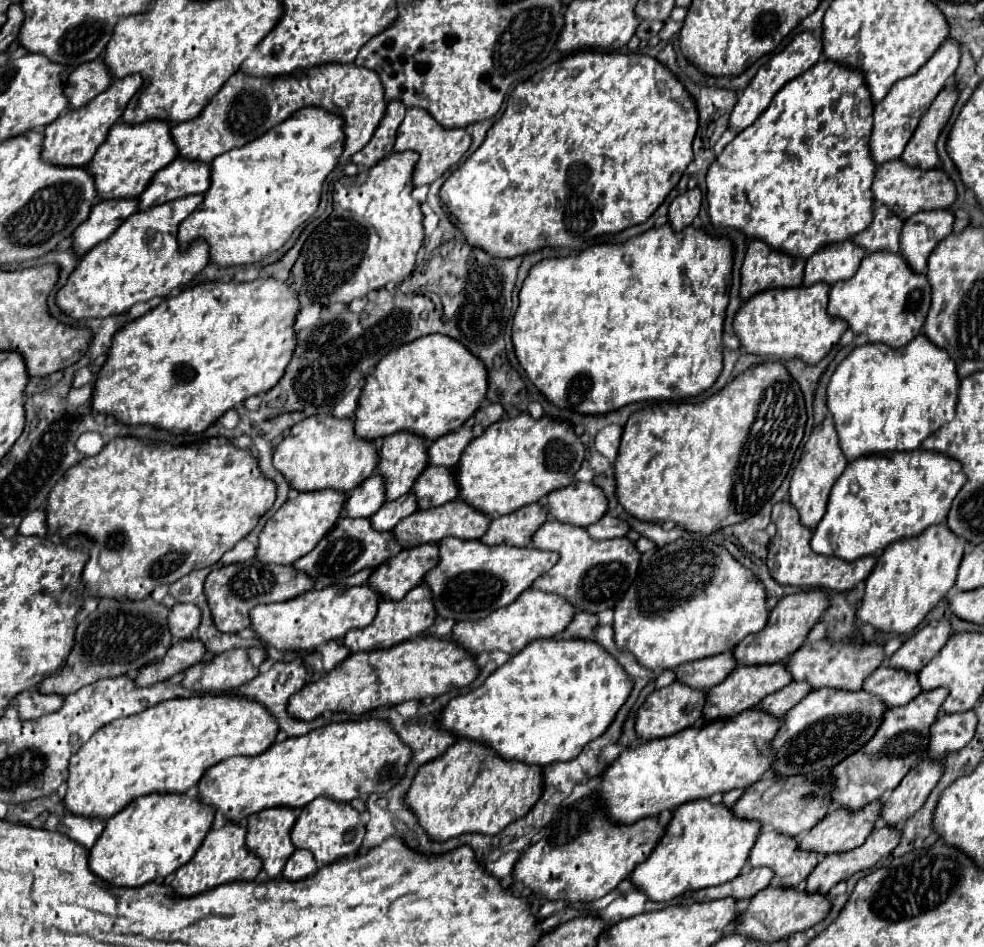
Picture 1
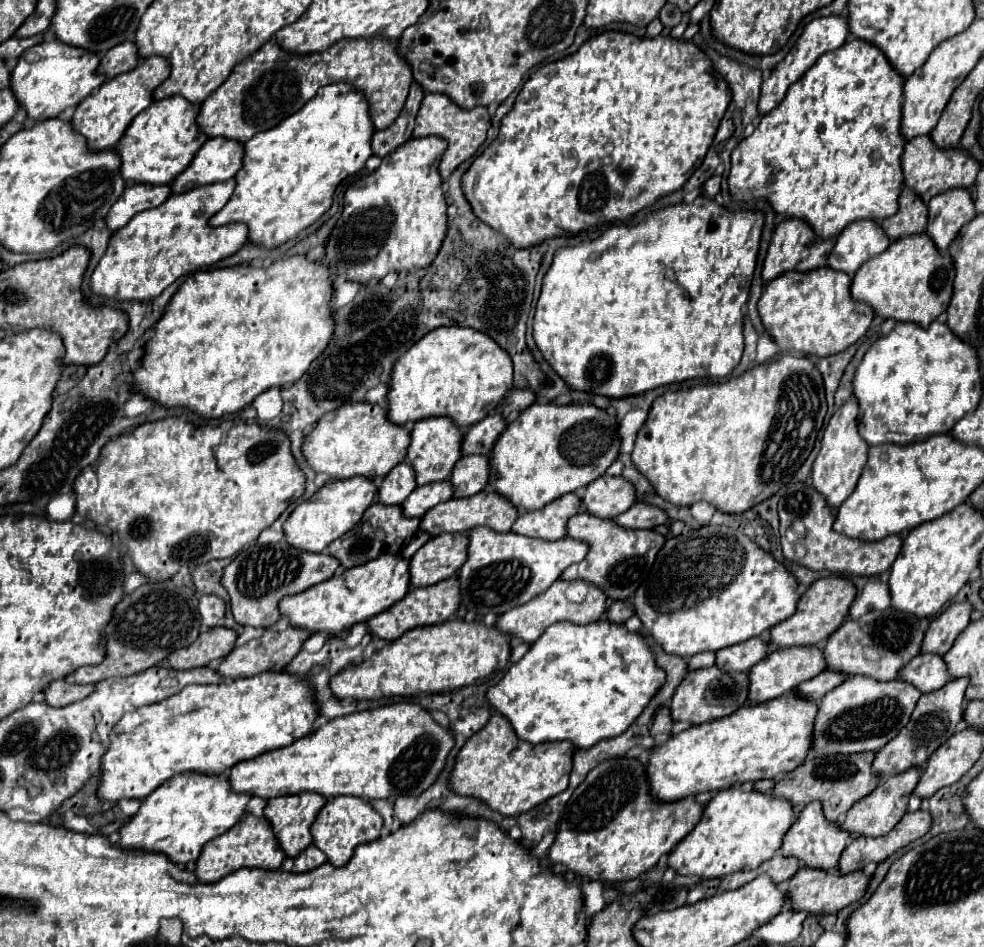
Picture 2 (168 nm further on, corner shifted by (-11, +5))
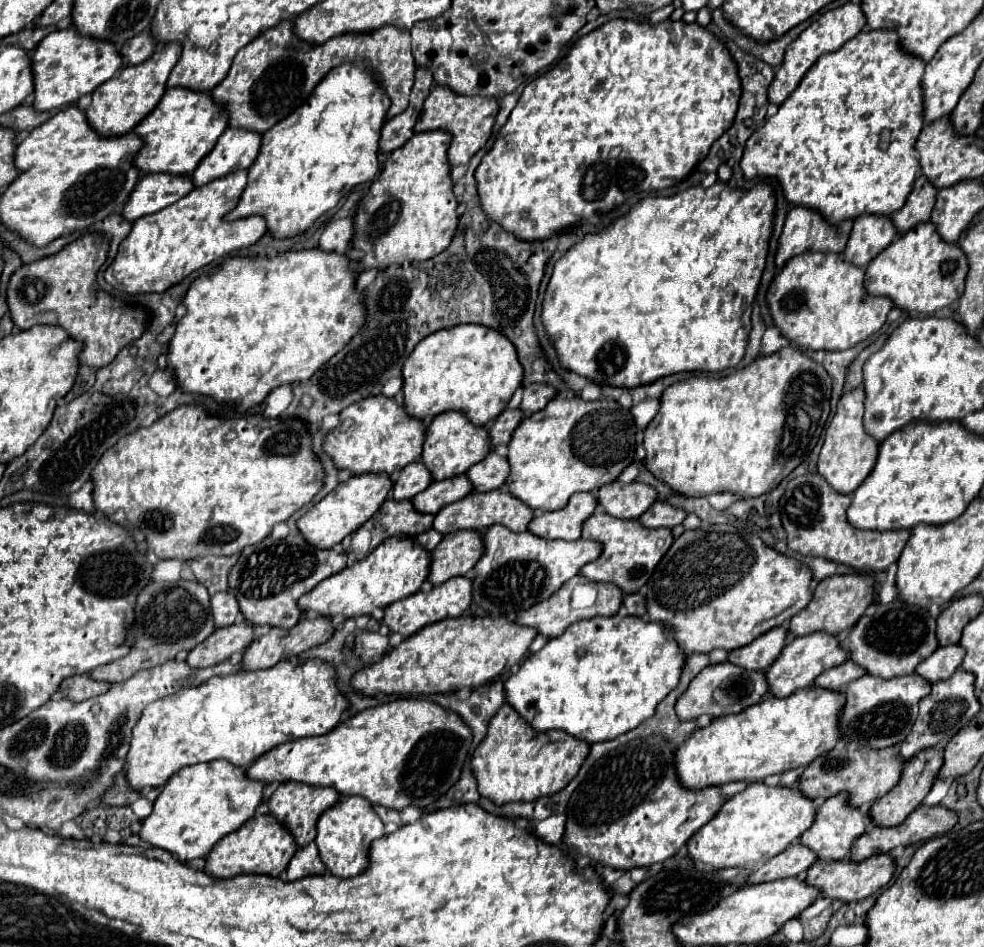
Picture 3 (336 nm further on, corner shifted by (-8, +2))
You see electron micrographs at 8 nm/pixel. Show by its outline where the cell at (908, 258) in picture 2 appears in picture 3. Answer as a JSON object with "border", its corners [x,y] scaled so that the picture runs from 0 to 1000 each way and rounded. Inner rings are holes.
{"border":[[[944,233],[914,248],[881,280],[879,307],[887,314],[903,314],[908,322],[918,328],[948,333],[977,314],[983,284],[981,267],[973,259],[956,254]]]}

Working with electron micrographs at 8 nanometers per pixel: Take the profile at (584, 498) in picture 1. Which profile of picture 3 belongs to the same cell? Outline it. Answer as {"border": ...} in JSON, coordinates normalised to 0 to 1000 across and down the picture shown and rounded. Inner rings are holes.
{"border":[[[625,506],[607,521],[607,531],[627,548],[647,548],[660,533],[664,533],[668,518],[655,510],[633,510]]]}

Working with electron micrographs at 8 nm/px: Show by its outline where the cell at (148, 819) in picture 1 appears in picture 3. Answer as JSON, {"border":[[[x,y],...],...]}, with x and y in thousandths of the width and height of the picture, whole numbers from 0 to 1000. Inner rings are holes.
{"border":[[[225,801],[188,810],[178,816],[160,839],[153,861],[143,869],[141,886],[178,901],[184,911],[198,905],[208,905],[216,890],[243,875],[251,865],[257,863],[259,852],[265,846],[265,835],[267,829],[263,825],[253,825],[247,812]]]}

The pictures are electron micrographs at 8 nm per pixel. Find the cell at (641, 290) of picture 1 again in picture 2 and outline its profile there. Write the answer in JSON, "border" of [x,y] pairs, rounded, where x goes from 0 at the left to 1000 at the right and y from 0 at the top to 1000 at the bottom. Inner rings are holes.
{"border":[[[707,209],[701,215],[683,215],[673,222],[667,222],[659,226],[652,234],[636,239],[620,239],[612,249],[600,256],[591,256],[587,260],[575,260],[563,268],[563,277],[559,285],[553,291],[551,300],[551,310],[545,321],[545,332],[543,332],[543,359],[557,384],[569,395],[569,399],[583,412],[589,414],[606,414],[612,418],[622,418],[622,420],[634,420],[642,416],[652,416],[657,412],[685,405],[685,403],[695,403],[701,399],[736,399],[740,397],[752,382],[754,370],[756,370],[756,355],[754,355],[754,344],[756,344],[756,334],[754,334],[754,323],[760,317],[762,310],[762,298],[766,291],[768,283],[768,270],[772,264],[772,251],[774,251],[774,241],[776,241],[776,226],[768,222],[740,222],[736,218],[730,218],[722,209]]]}

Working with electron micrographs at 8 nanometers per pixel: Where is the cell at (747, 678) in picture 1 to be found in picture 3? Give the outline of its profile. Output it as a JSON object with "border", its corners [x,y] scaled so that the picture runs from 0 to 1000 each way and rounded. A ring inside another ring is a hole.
{"border":[[[824,668],[824,671],[818,671],[818,673],[810,673],[796,683],[792,694],[777,709],[782,730],[784,730],[786,736],[802,736],[808,730],[822,725],[832,711],[836,711],[845,704],[851,704],[857,698],[861,698],[861,694],[859,694],[859,687],[853,683],[849,671]]]}

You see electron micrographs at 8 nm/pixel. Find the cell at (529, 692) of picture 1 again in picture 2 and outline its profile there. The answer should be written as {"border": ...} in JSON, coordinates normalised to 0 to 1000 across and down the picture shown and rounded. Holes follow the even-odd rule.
{"border":[[[608,655],[604,659],[581,659],[581,657],[567,657],[563,661],[559,661],[541,682],[539,686],[533,691],[533,695],[524,701],[518,703],[518,707],[512,712],[512,716],[500,724],[496,729],[496,741],[500,743],[502,750],[506,750],[508,754],[512,754],[528,781],[535,781],[539,786],[549,786],[549,784],[563,784],[563,781],[579,781],[585,790],[598,790],[598,788],[604,788],[606,784],[610,781],[616,781],[616,779],[622,779],[622,777],[630,777],[654,750],[654,746],[667,735],[667,729],[675,722],[675,707],[671,707],[671,703],[667,703],[667,695],[663,691],[663,684],[661,680],[648,669],[648,667],[640,667],[636,665],[634,659],[624,659],[624,657],[618,657],[618,655]]]}

